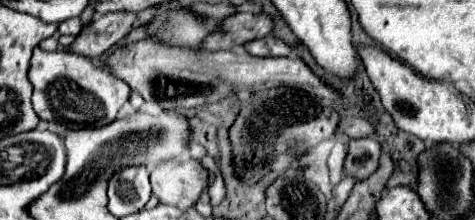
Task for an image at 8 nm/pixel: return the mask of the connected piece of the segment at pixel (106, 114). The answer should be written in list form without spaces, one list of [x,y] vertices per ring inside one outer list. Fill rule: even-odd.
[[[34,48],[28,78],[34,86],[32,104],[36,114],[48,122],[60,122],[76,128],[106,126],[118,118],[118,112],[130,98],[130,86],[120,78],[96,68],[90,58],[56,50],[44,52]]]

